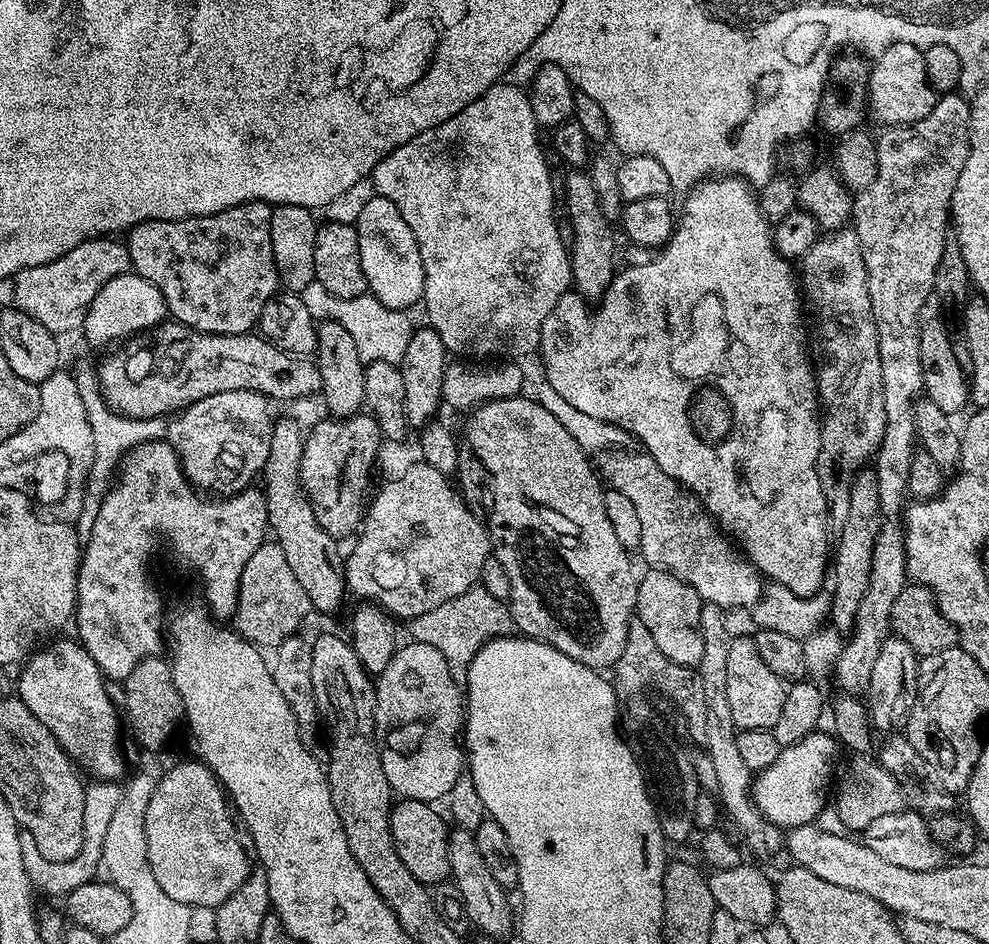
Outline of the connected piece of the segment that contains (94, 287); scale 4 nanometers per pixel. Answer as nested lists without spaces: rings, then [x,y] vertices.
[[[97,238],[87,240],[74,246],[74,250],[62,254],[62,258],[54,258],[54,262],[46,262],[42,266],[30,266],[17,272],[14,277],[16,286],[15,307],[21,308],[32,318],[42,322],[42,326],[46,326],[46,330],[57,334],[72,332],[75,328],[76,331],[83,329],[84,320],[88,316],[88,308],[94,302],[98,290],[102,290],[102,286],[106,286],[106,282],[110,282],[114,278],[129,275],[131,266],[132,259],[128,253],[127,243],[123,239]]]

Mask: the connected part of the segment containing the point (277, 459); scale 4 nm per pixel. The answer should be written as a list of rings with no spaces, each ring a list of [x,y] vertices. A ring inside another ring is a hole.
[[[284,416],[275,421],[270,438],[270,458],[266,458],[262,473],[262,491],[266,498],[268,526],[275,543],[282,546],[282,554],[286,554],[286,562],[290,570],[294,570],[294,578],[302,590],[306,590],[306,598],[310,598],[313,609],[320,612],[336,612],[344,604],[346,597],[346,581],[344,578],[345,553],[340,553],[337,537],[326,534],[322,526],[318,526],[318,518],[314,518],[314,510],[306,498],[306,490],[300,481],[302,466],[302,450],[304,449],[305,429],[292,416]]]

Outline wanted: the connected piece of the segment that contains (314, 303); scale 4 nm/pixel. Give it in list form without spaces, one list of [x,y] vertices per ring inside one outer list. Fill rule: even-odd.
[[[316,279],[300,293],[305,303],[306,310],[316,321],[332,320],[344,326],[354,343],[357,344],[358,356],[365,363],[370,361],[384,361],[399,365],[402,357],[406,354],[407,343],[410,342],[414,331],[414,324],[411,324],[407,311],[383,306],[376,298],[369,293],[364,293],[354,298],[338,298],[330,294]]]

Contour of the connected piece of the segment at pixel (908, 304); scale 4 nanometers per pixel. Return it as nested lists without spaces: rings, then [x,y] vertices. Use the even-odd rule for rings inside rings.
[[[944,94],[937,99],[934,110],[930,110],[930,114],[926,114],[926,118],[922,118],[913,124],[893,124],[885,127],[881,136],[875,137],[876,153],[878,154],[878,174],[874,178],[874,182],[870,182],[870,186],[866,186],[866,190],[855,193],[852,202],[852,218],[850,221],[851,227],[858,234],[858,242],[862,250],[862,258],[866,262],[866,274],[868,275],[868,289],[870,290],[870,306],[874,314],[874,322],[878,330],[878,354],[882,358],[882,399],[886,405],[886,430],[882,434],[882,442],[880,449],[877,450],[874,457],[874,467],[878,474],[878,498],[880,499],[880,514],[883,517],[880,525],[880,533],[876,539],[874,546],[874,562],[870,566],[870,586],[866,586],[866,598],[862,598],[862,602],[858,606],[858,618],[854,618],[854,626],[852,631],[847,633],[844,649],[838,654],[836,659],[836,667],[834,669],[834,684],[840,687],[841,693],[850,696],[863,697],[867,693],[870,686],[870,673],[874,671],[874,666],[878,659],[878,653],[882,651],[882,646],[888,641],[888,637],[892,632],[892,623],[890,622],[890,606],[894,606],[894,598],[898,598],[898,594],[902,594],[905,584],[909,583],[908,571],[906,570],[906,556],[904,554],[904,526],[901,520],[901,513],[906,507],[906,499],[909,495],[908,491],[908,475],[910,474],[910,462],[912,455],[918,451],[918,441],[916,439],[916,426],[914,424],[914,410],[918,397],[923,393],[924,383],[922,382],[922,353],[918,351],[918,334],[920,333],[920,311],[926,302],[928,296],[933,295],[932,287],[934,286],[934,270],[938,270],[938,258],[942,258],[942,250],[944,244],[950,238],[950,209],[952,207],[952,195],[954,194],[954,186],[958,186],[958,174],[962,174],[962,166],[966,166],[966,154],[968,153],[968,131],[970,130],[970,122],[972,121],[972,110],[969,101],[960,94]]]

